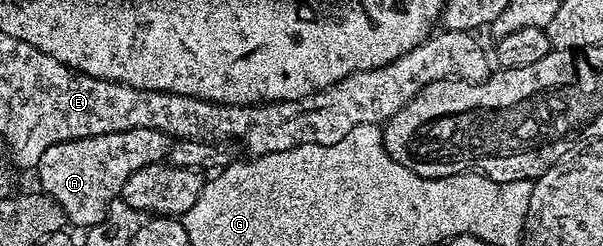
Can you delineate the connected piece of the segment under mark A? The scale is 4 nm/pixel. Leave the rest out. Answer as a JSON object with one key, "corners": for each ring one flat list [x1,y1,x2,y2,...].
{"corners":[[128,129,120,133,104,133,96,137,84,137,76,141,64,141,60,145,51,145,44,149,44,157,40,157,36,168,38,174,37,186,60,209,64,209,67,220,75,223,79,229,85,229,96,225,96,221,104,221,104,213,113,205,114,200,119,198,124,189,124,181,136,173,136,169,144,169,153,163,161,163,169,156,171,138,160,129]]}

